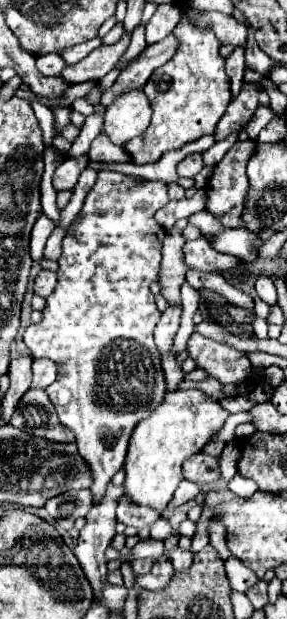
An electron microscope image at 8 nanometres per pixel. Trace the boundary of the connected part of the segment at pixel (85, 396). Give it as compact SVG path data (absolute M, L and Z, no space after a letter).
M100 171L95 186L89 190L89 194L85 198L85 204L81 208L79 216L75 218L75 222L71 224L71 230L63 238L63 254L59 258L59 270L57 270L59 282L57 282L53 294L47 298L47 304L43 308L43 320L39 324L31 324L25 330L25 336L23 336L23 342L29 348L33 358L51 358L57 364L57 368L59 368L57 380L45 392L49 394L51 402L55 404L55 410L59 414L61 424L67 426L75 434L77 450L79 450L81 458L85 458L85 462L89 464L89 470L91 470L91 488L89 490L93 494L93 502L101 502L101 494L105 494L107 484L121 470L121 466L125 462L125 454L127 454L127 444L129 444L131 432L135 430L137 422L143 420L143 418L149 418L153 414L153 410L165 400L165 394L167 394L165 374L161 374L161 354L157 354L157 346L153 342L153 328L159 322L161 312L157 310L153 292L149 290L149 286L159 280L161 242L165 238L165 230L155 222L153 214L159 208L163 208L167 202L169 202L169 194L167 194L167 186L163 182L145 180L145 182L137 184L135 178L131 178L131 176L125 176L125 174L119 174L119 172L114 171Z

